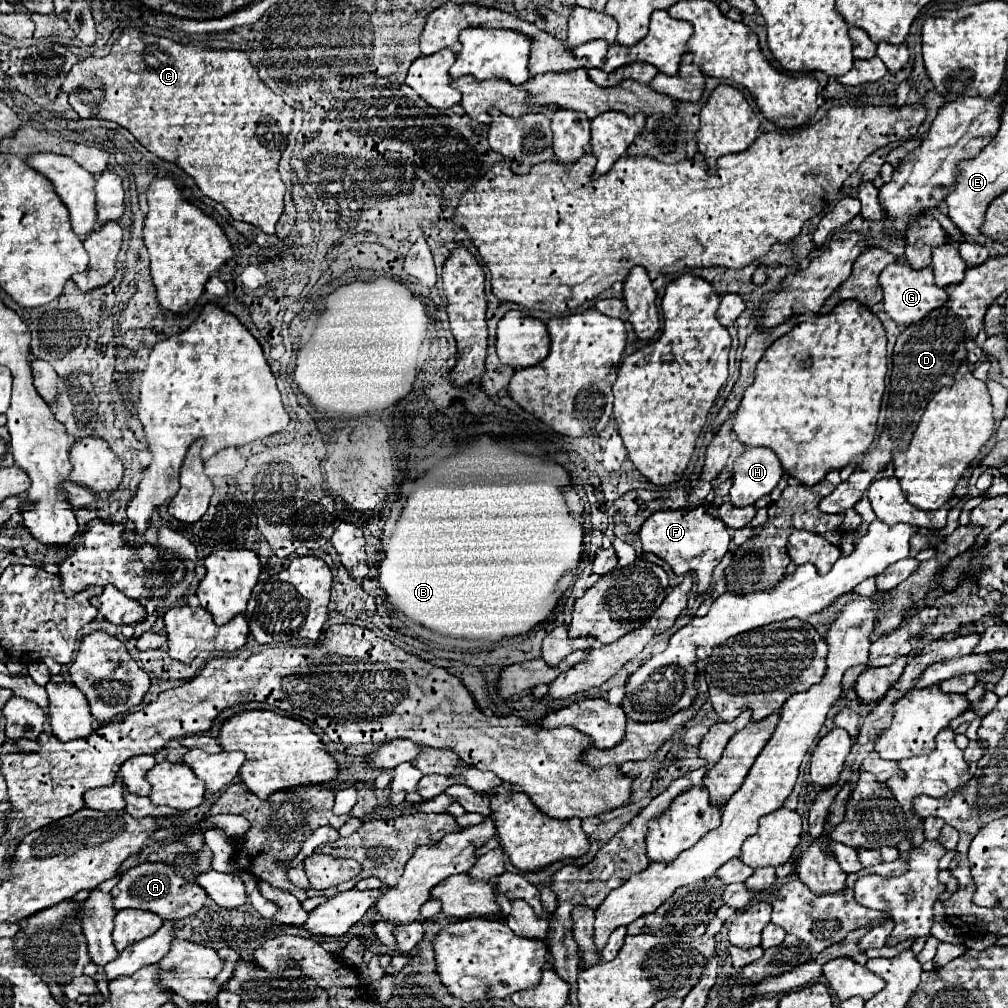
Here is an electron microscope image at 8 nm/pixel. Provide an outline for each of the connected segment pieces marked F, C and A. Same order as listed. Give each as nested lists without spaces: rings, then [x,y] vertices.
[[[695,507],[691,511],[657,511],[653,513],[641,527],[641,543],[643,551],[661,557],[671,565],[675,575],[685,575],[697,571],[697,593],[705,593],[711,585],[713,569],[719,565],[723,555],[729,551],[729,531],[719,523],[719,519],[711,517],[705,507]]]
[[[125,29],[109,55],[101,59],[88,56],[75,63],[63,83],[63,91],[69,93],[69,103],[79,117],[119,123],[145,149],[191,175],[203,195],[225,205],[233,219],[251,223],[263,233],[275,233],[275,225],[283,215],[285,195],[277,165],[287,147],[295,111],[261,81],[247,53],[181,45],[139,29]]]
[[[149,861],[139,863],[137,867],[125,871],[121,875],[121,881],[111,889],[111,895],[117,911],[133,907],[157,913],[161,919],[173,919],[173,921],[189,917],[207,903],[207,893],[195,881],[187,881],[175,875],[175,869],[167,863],[149,863]]]

